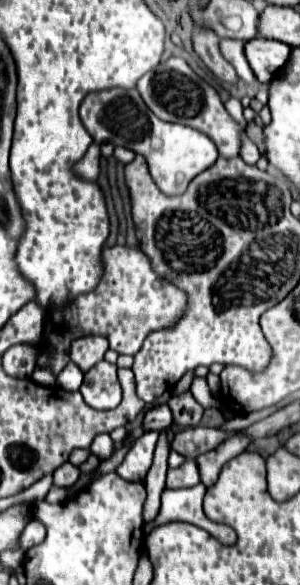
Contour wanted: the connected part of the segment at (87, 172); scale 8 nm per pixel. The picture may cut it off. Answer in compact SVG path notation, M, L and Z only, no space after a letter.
M92 144L84 154L84 158L74 166L74 170L84 180L96 180L100 176L100 146Z

